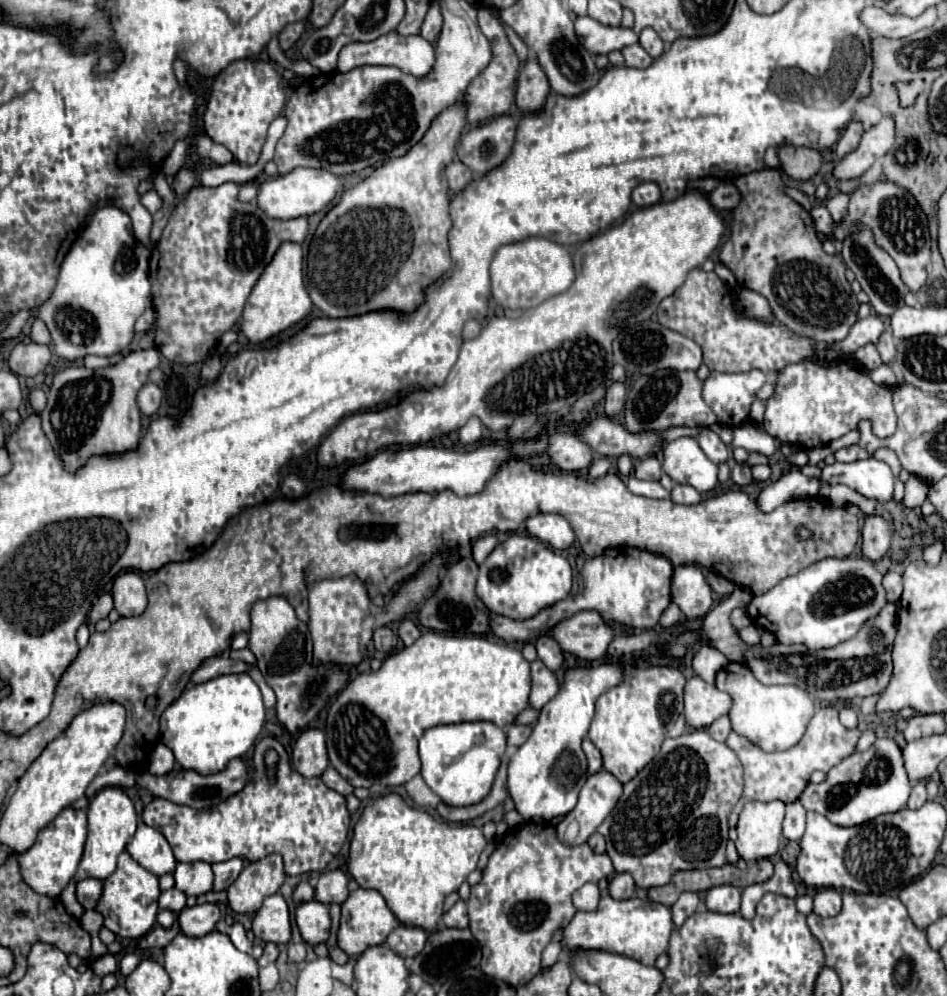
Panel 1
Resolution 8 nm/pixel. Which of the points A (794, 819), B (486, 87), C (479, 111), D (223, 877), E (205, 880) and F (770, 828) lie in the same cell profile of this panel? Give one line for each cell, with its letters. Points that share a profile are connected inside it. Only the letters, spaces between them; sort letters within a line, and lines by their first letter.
A
B C
D
E
F

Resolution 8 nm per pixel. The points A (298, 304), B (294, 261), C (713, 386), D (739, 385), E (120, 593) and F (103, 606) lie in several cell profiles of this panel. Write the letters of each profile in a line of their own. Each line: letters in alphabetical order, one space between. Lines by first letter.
A B
C D
E
F

